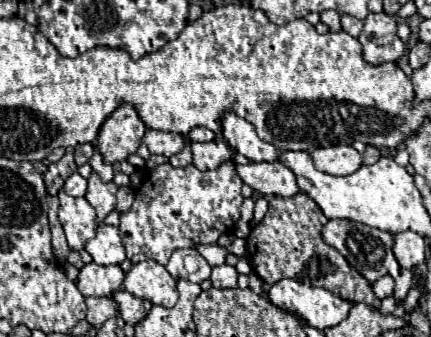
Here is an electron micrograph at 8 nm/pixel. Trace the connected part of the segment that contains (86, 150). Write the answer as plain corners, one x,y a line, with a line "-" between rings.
84,143
84,145
78,145
78,147
74,149
74,157
76,157
76,165
80,167
80,165
84,165
86,161
90,161
90,157
94,155
94,151
96,151
96,147
94,147
92,143

